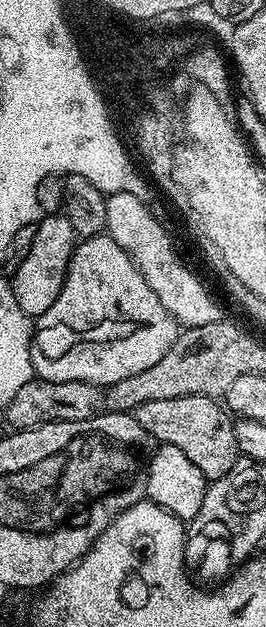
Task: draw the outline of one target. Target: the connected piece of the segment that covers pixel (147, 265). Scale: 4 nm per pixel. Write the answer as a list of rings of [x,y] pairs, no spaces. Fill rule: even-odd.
[[[111,193],[106,199],[107,235],[118,242],[122,250],[126,250],[129,258],[136,263],[136,269],[142,274],[142,278],[146,278],[150,290],[154,290],[162,306],[165,306],[181,327],[206,326],[220,320],[222,312],[217,302],[203,282],[180,261],[180,256],[172,245],[171,234],[156,221],[155,214],[148,206],[134,194]]]

